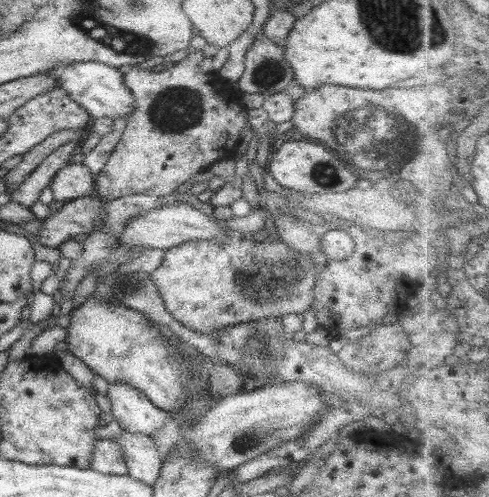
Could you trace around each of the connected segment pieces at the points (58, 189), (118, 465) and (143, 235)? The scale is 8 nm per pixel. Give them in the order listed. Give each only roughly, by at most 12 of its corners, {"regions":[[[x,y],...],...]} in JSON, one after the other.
{"regions":[[[68,164],[49,185],[55,200],[88,197],[95,176],[81,164]],[[98,439],[90,469],[128,475],[127,462],[113,439]],[[192,201],[146,211],[119,242],[166,251],[223,239],[226,227]]]}

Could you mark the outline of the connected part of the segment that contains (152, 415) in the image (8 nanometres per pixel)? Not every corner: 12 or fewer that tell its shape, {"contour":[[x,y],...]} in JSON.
{"contour":[[109,383],[111,413],[124,431],[153,438],[172,417],[142,391]]}

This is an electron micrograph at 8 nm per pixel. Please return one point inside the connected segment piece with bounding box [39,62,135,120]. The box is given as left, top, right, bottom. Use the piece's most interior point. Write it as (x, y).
(100, 89)

